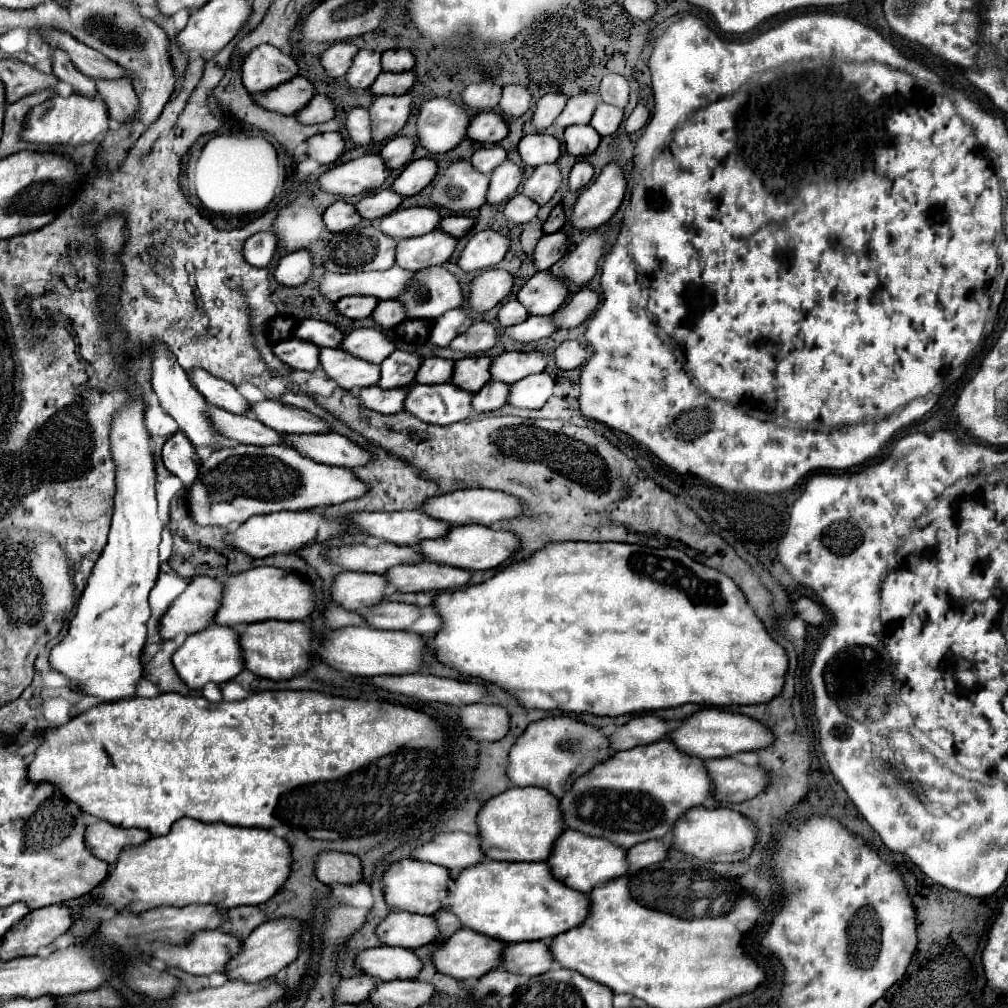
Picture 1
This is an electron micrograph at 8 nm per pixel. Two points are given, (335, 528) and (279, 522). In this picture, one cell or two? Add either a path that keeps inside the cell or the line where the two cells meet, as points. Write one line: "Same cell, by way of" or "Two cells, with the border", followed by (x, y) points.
Same cell, by way of (322, 523)

